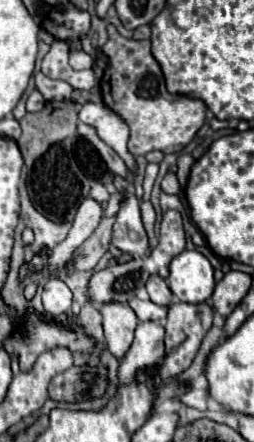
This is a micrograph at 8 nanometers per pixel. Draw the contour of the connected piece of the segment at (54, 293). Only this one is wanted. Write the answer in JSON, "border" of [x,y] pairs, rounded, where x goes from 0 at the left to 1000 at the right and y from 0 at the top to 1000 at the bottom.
{"border":[[[197,631],[165,658],[165,686],[173,686],[173,699],[205,713],[268,708],[283,695],[283,658],[252,636]]]}

